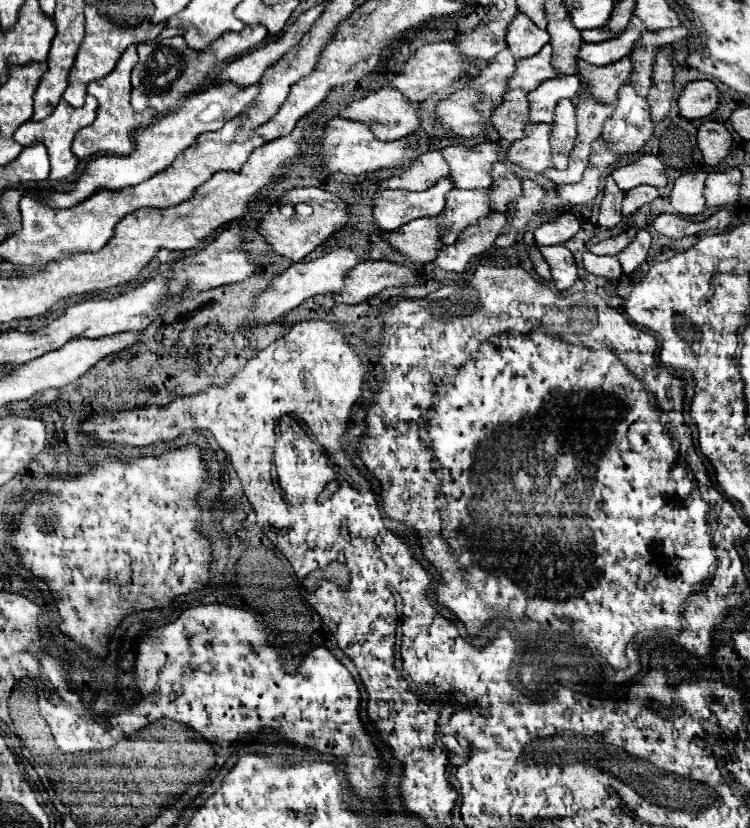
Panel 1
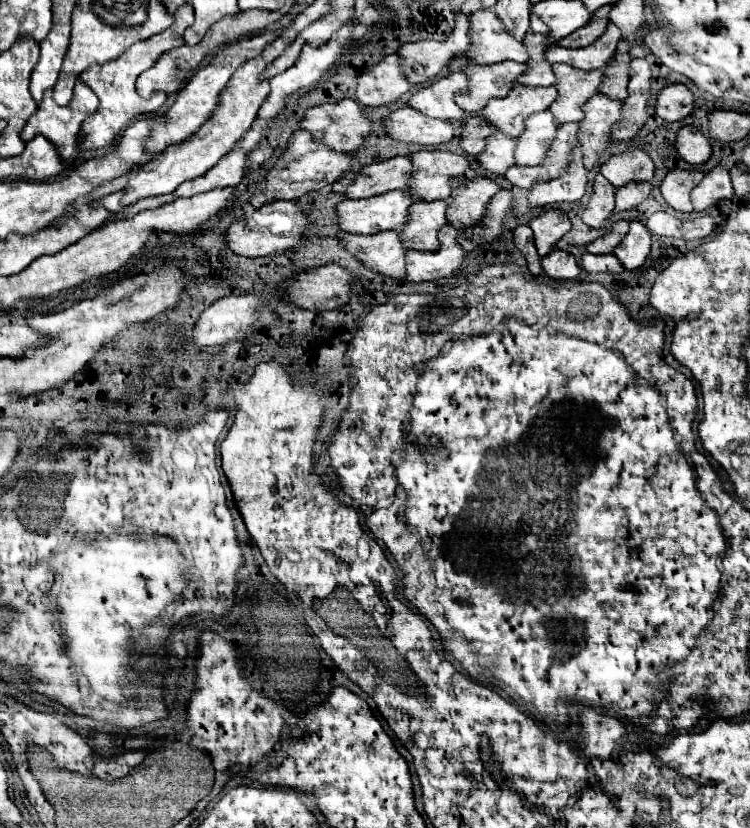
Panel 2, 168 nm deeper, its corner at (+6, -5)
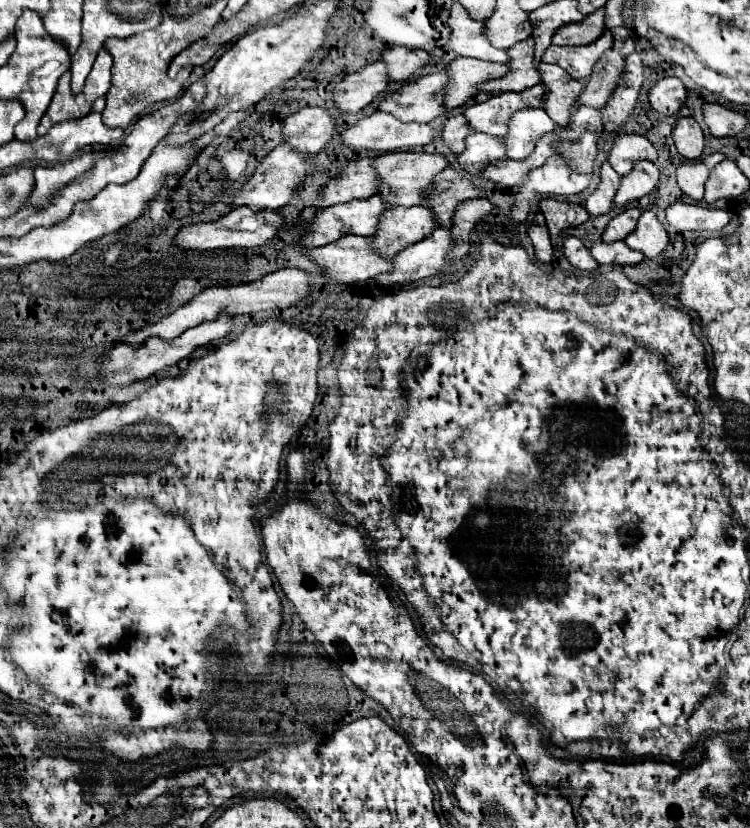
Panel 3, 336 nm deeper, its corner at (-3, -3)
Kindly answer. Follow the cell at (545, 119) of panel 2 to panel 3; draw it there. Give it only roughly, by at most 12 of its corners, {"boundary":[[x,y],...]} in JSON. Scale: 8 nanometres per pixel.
{"boundary":[[542,108],[514,112],[506,158],[524,160],[556,124]]}

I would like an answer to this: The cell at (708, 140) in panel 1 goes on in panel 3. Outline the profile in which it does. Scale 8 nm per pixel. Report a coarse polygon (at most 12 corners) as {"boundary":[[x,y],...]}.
{"boundary":[[694,118],[672,128],[676,150],[690,160],[702,156],[704,134]]}

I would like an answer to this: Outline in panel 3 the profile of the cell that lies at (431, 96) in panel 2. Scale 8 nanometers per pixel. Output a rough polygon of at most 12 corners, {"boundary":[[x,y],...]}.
{"boundary":[[426,74],[388,94],[378,110],[402,122],[432,122],[448,76]]}

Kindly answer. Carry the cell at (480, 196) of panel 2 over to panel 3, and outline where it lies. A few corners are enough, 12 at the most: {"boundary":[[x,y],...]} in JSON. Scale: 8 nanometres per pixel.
{"boundary":[[454,168],[432,184],[426,202],[436,222],[452,226],[458,204],[480,190]]}

